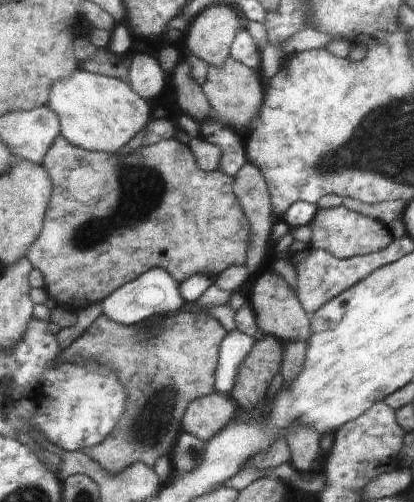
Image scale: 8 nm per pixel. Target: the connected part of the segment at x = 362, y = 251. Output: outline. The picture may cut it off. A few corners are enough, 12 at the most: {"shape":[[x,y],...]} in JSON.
{"shape":[[341,205],[319,208],[312,247],[339,259],[384,250],[391,229]]}

